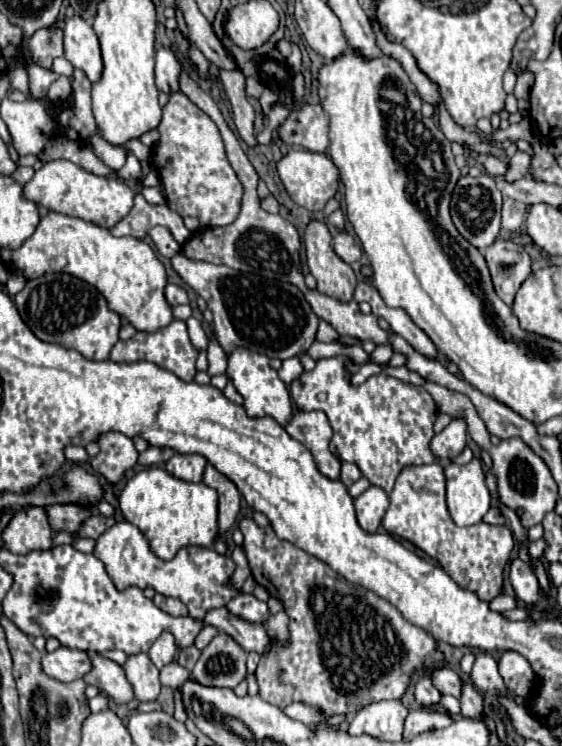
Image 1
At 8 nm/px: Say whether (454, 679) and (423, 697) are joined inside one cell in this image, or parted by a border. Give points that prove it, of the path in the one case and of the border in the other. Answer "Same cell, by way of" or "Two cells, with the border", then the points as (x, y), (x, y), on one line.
Two cells, with the border (429, 674), (432, 684), (441, 692), (441, 695)

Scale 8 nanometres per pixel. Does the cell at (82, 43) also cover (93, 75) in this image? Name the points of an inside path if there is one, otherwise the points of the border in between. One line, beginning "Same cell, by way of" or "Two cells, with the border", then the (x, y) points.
Same cell, by way of (92, 59)

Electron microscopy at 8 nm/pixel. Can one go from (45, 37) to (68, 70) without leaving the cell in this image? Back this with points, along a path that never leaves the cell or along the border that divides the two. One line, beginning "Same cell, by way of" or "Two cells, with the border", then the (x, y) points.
Two cells, with the border (51, 71), (54, 60), (56, 58), (63, 57)

